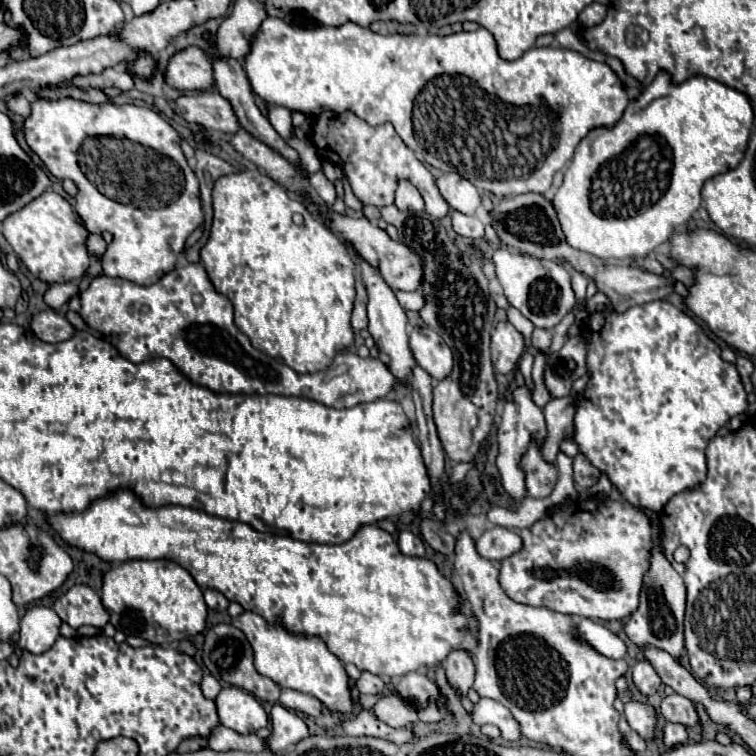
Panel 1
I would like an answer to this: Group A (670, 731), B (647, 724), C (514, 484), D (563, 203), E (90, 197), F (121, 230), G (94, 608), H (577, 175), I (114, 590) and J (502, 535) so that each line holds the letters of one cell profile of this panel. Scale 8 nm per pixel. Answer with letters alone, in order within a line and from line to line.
A
B
C
D H
E F
G
I
J

